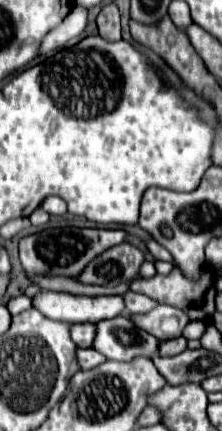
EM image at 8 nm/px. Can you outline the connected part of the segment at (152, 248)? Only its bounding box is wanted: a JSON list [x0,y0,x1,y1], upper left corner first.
[145,239,175,265]

